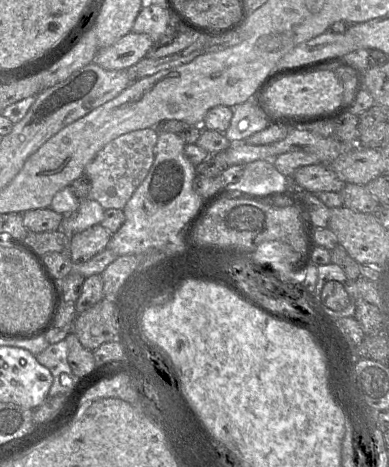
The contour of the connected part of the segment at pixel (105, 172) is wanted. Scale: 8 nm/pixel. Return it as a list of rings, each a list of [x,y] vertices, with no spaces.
[[[145,128],[123,134],[107,143],[84,169],[92,182],[89,198],[97,201],[105,210],[123,210],[153,164],[157,139],[154,128]]]

